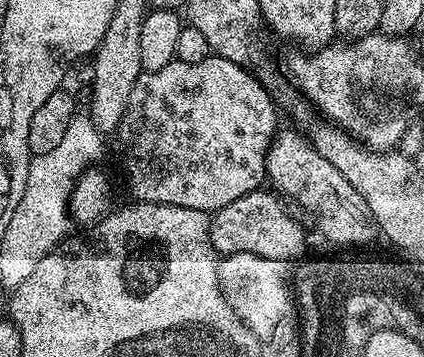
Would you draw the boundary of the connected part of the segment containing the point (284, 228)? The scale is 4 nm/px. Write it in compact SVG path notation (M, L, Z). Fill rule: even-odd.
M261 188L246 196L238 196L234 204L226 204L226 208L215 211L208 224L208 238L217 255L233 254L234 252L254 252L277 264L285 264L304 250L304 230L288 215L275 193L267 194Z

